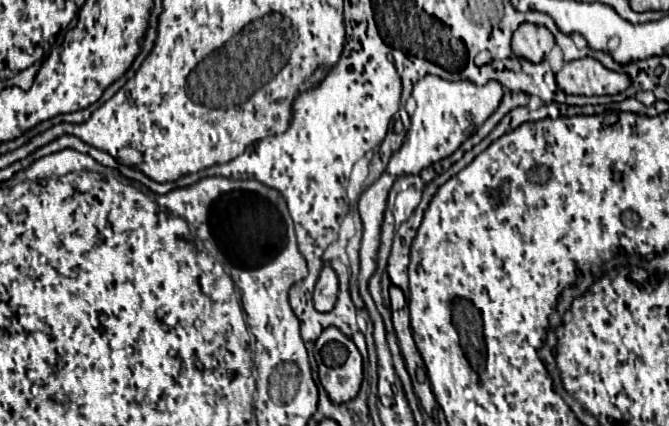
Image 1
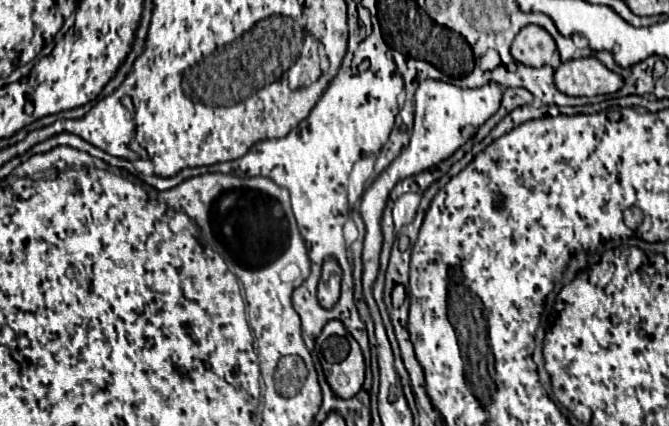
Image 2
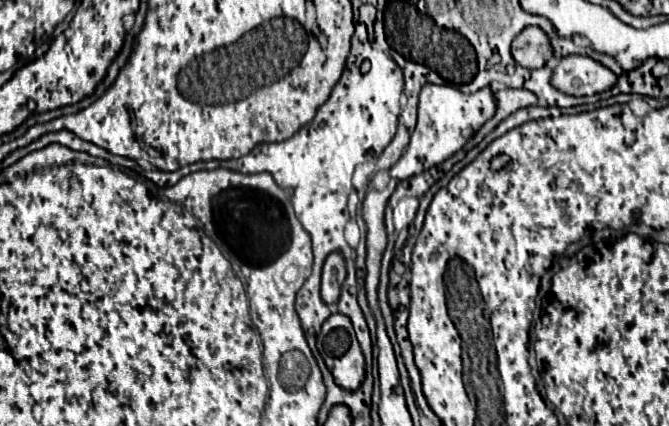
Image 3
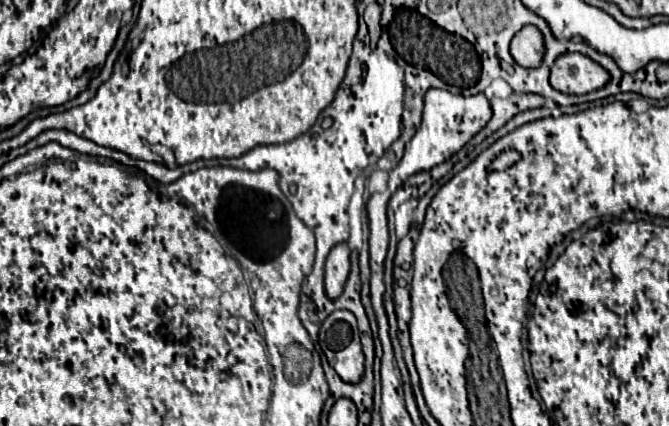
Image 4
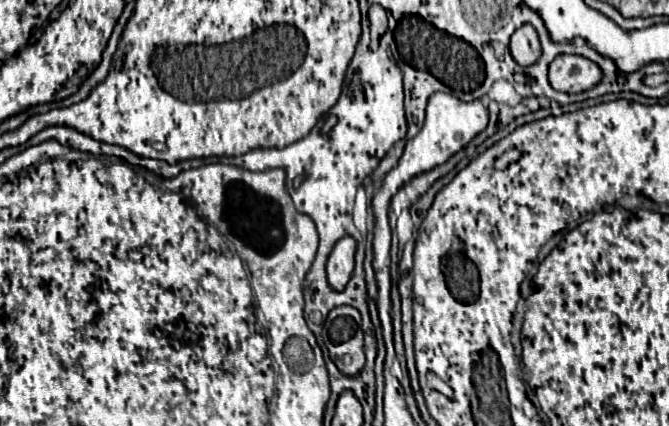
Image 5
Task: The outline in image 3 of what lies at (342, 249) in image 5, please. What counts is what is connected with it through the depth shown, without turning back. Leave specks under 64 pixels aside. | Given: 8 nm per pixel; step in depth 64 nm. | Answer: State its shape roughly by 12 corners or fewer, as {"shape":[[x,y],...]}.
{"shape":[[332,252],[322,268],[322,300],[334,304],[346,276],[344,256]]}

